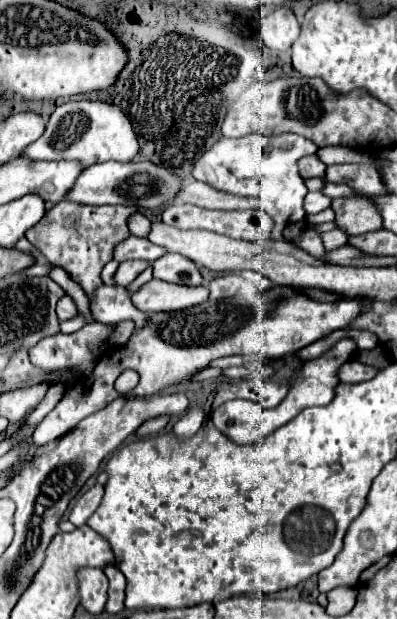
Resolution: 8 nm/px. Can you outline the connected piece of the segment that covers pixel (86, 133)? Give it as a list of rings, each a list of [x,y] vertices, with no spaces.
[[[68,101],[52,113],[44,135],[28,145],[22,157],[40,161],[40,159],[84,159],[86,167],[98,161],[132,161],[138,153],[138,139],[132,129],[132,123],[122,113],[120,107],[104,101]]]

